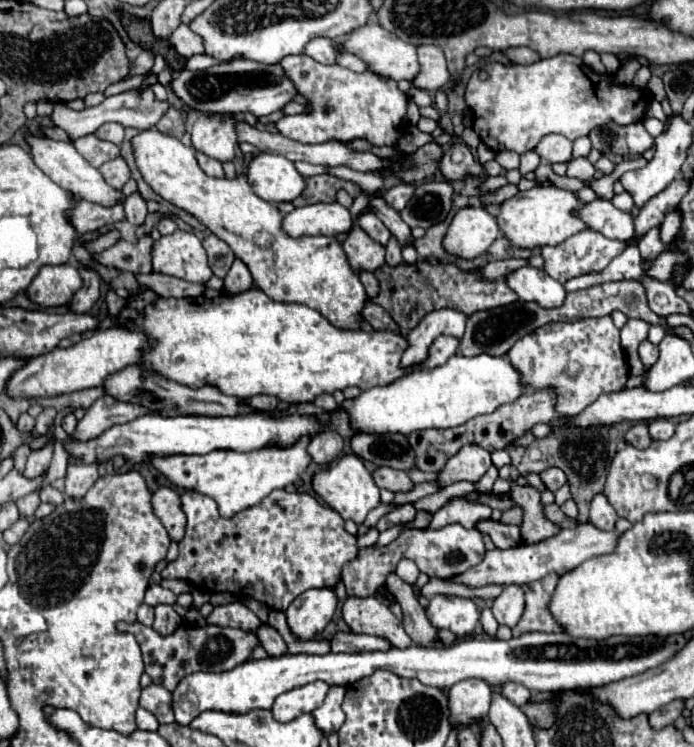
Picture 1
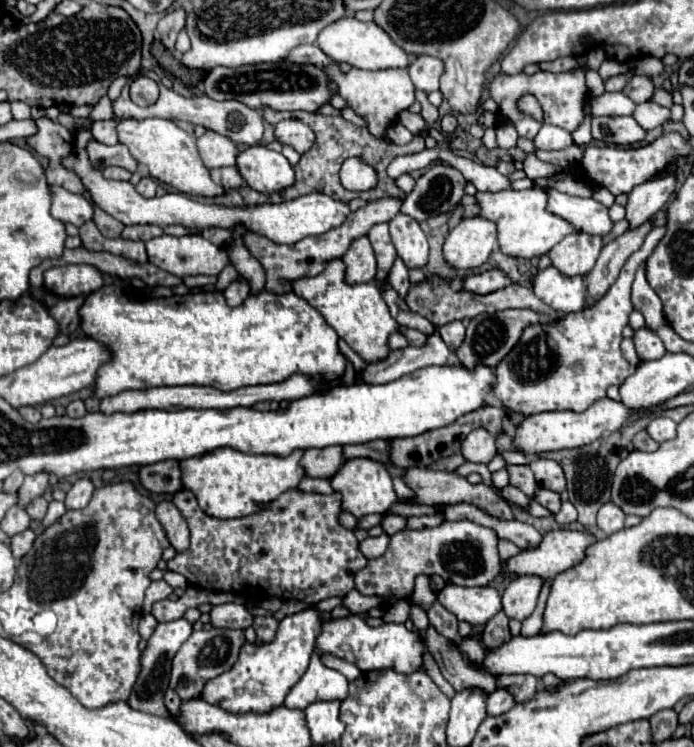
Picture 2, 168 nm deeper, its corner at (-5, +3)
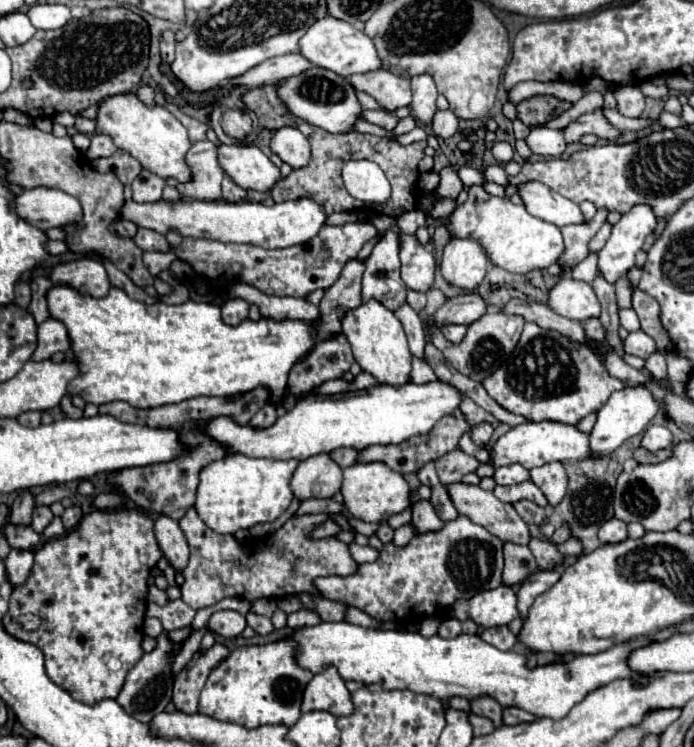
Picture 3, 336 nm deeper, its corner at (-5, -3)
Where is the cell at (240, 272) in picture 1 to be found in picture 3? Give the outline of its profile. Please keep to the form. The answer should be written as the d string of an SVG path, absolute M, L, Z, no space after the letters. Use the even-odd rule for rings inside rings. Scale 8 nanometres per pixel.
M232 298L232 300L226 300L226 304L222 306L222 320L230 326L234 324L240 324L242 320L248 318L248 304L240 298Z

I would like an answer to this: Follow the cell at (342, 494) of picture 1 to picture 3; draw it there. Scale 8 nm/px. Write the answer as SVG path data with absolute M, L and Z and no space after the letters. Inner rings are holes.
M358 462L346 468L340 492L344 494L344 506L348 512L364 522L386 522L392 514L404 512L412 504L412 488L406 478L382 462Z

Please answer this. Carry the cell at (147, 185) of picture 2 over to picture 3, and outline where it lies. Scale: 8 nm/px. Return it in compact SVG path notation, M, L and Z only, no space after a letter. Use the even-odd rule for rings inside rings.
M142 170L140 176L132 182L132 192L136 202L158 202L162 200L162 188L164 180L148 170Z

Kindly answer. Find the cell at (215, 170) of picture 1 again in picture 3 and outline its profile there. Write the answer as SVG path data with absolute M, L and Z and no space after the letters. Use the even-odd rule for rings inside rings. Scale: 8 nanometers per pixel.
M224 176L222 180L222 198L226 202L242 202L246 198L246 190L232 182L230 176Z

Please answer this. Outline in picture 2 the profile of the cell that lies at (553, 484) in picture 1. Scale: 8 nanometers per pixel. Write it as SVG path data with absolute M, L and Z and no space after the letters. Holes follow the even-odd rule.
M538 458L538 460L530 462L530 468L532 468L532 472L534 472L534 476L542 488L548 488L554 492L562 492L566 488L564 472L562 472L558 462Z

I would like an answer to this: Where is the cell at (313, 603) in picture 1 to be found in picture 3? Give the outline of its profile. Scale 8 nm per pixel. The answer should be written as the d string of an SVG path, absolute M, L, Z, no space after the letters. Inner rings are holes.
M292 640L236 648L218 668L210 672L200 694L198 712L206 712L206 716L246 728L258 728L264 724L294 726L302 714L302 692L312 680L312 672L296 664L294 650L296 644Z

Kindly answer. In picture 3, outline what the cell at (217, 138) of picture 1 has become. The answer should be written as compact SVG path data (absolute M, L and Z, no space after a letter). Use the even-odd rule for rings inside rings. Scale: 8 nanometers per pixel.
M208 140L192 144L190 152L186 154L186 164L190 164L192 178L186 184L176 184L182 200L220 200L220 182L224 172L216 160L216 148L218 144Z

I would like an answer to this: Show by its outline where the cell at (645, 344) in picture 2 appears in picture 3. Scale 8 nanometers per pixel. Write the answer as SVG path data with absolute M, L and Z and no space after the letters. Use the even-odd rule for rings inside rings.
M636 330L636 332L630 332L628 338L624 340L624 350L626 350L626 354L634 354L634 356L640 356L646 360L650 354L656 352L656 344L646 332Z

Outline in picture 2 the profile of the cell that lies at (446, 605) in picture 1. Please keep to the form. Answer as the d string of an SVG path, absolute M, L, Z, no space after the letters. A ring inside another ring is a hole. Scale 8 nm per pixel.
M444 586L438 592L438 602L458 620L468 622L470 626L484 626L496 612L502 610L500 594L490 586Z

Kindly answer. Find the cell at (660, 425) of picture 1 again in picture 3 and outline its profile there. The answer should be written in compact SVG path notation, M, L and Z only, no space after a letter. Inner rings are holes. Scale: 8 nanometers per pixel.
M648 426L642 438L642 448L650 452L658 452L662 448L668 448L672 444L672 434L666 426Z

